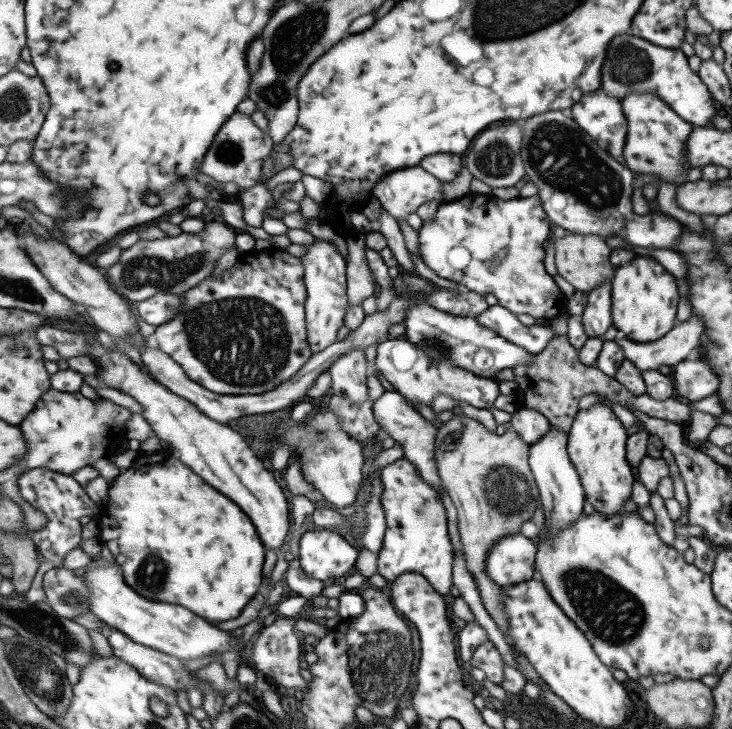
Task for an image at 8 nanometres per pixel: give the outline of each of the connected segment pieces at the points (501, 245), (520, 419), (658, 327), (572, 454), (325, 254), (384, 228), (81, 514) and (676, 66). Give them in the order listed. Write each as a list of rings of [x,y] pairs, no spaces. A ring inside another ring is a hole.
[[[467,194],[461,200],[443,202],[437,214],[437,220],[423,222],[419,230],[419,254],[425,260],[425,264],[441,278],[453,280],[457,284],[463,284],[471,292],[477,292],[481,296],[495,296],[499,306],[507,308],[517,314],[527,314],[533,320],[555,320],[563,316],[569,300],[561,294],[561,290],[555,286],[553,276],[549,276],[543,270],[543,258],[545,258],[545,246],[551,238],[551,224],[541,210],[541,198],[529,196],[529,198],[513,198],[513,200],[497,200],[495,196],[487,194]]]
[[[517,408],[511,414],[511,434],[517,434],[527,446],[539,442],[551,428],[549,420],[533,408]]]
[[[635,256],[635,260],[631,264],[625,264],[625,266],[619,266],[615,270],[615,276],[611,280],[611,326],[619,332],[619,338],[625,336],[633,342],[641,342],[641,344],[647,344],[647,342],[655,342],[655,340],[661,340],[669,330],[675,328],[677,324],[677,302],[679,302],[679,296],[681,296],[681,288],[679,288],[679,282],[677,278],[667,272],[661,264],[657,264],[653,258],[647,258],[647,256]]]
[[[597,404],[587,410],[579,410],[575,414],[571,430],[567,432],[567,456],[583,486],[585,502],[589,502],[595,512],[601,512],[601,516],[607,518],[619,516],[623,512],[623,504],[631,500],[633,492],[633,468],[625,458],[625,444],[629,440],[625,430],[627,428],[621,426],[621,422],[605,404]]]
[[[315,240],[313,246],[307,246],[307,254],[303,256],[305,268],[307,268],[307,288],[309,288],[309,300],[307,300],[307,328],[309,328],[309,342],[311,350],[315,354],[331,348],[337,344],[339,328],[347,322],[347,310],[349,310],[349,262],[345,260],[343,252],[339,250],[339,242],[327,242],[327,240]]]
[[[381,206],[379,226],[381,226],[379,232],[385,236],[385,240],[389,244],[389,250],[395,254],[395,258],[403,266],[403,270],[417,276],[415,274],[415,262],[413,262],[413,258],[411,258],[411,254],[409,254],[409,250],[405,246],[405,236],[403,236],[403,232],[399,228],[399,222],[397,222],[397,218],[393,214],[389,214],[385,210],[385,206]]]
[[[35,468],[35,470],[27,472],[19,480],[19,488],[21,488],[25,500],[29,504],[35,504],[35,508],[39,508],[39,516],[49,520],[45,528],[41,528],[39,532],[33,534],[35,546],[39,548],[39,554],[45,560],[39,564],[39,570],[37,570],[35,580],[33,580],[33,588],[25,596],[27,602],[39,604],[39,602],[47,602],[47,594],[45,594],[45,586],[43,586],[45,574],[53,568],[59,568],[65,562],[65,558],[85,542],[81,536],[81,530],[83,530],[81,518],[103,520],[103,506],[97,506],[89,498],[89,494],[85,492],[85,486],[81,486],[81,482],[77,482],[75,476],[67,476],[67,474],[55,472],[51,468]]]
[[[629,34],[615,36],[611,44],[607,44],[599,78],[601,92],[605,92],[607,96],[623,98],[629,92],[655,94],[657,98],[663,100],[663,104],[667,104],[667,108],[671,108],[671,112],[675,112],[675,116],[679,116],[693,128],[711,128],[711,120],[715,118],[711,94],[707,92],[705,84],[697,78],[697,74],[689,70],[687,58],[679,48],[677,50],[659,48],[653,46],[651,42],[639,40]]]

